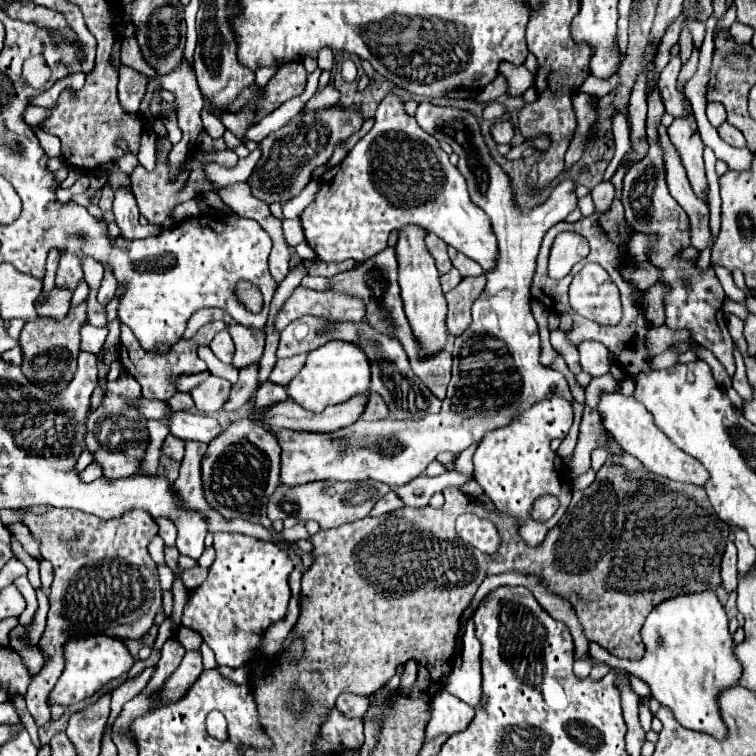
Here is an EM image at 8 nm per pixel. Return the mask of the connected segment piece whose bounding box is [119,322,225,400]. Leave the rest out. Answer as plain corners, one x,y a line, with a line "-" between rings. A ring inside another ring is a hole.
219,322
219,324
207,324
203,326
191,340
185,340
181,338
175,346
171,346
169,352
165,354
153,354
153,352
147,352
139,346
139,342
133,338
133,332
121,324
121,350
119,350
119,360
123,364
123,368
141,384
141,390
143,390
143,396
145,398
161,398
161,400
169,400
173,394
177,394
175,390
175,384
177,380
183,376
183,374
197,374
197,372
203,372
207,370
205,362
199,358
197,354
197,348
199,346
209,346
213,336
223,328
225,324

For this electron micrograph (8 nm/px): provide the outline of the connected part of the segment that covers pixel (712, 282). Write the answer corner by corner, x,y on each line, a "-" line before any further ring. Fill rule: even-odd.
647,118
647,144
649,150
645,158
633,162
627,168
627,174
623,178
623,192
621,192
621,202
625,206
625,218
631,222
631,226
637,232
645,234
659,234
659,242
651,248
649,260
657,268
663,270
661,280
671,286
671,292
665,296
665,314
667,320
665,324
669,328
687,328
691,330
691,338
701,344
703,348
711,350
719,362
725,366
729,376
735,372
735,362
733,362
733,340
727,332
727,320
723,310
723,300
725,292
715,276
715,272
709,268
709,272
701,272
695,262
681,260
675,254
683,248
687,248
689,242
689,218
685,210
671,198
665,182
665,170
663,170
663,148
659,146
659,128
661,118

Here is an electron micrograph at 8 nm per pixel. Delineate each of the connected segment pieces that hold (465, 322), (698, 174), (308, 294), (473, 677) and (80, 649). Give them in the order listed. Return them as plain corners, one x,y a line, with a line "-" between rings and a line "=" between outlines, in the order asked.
485,276
463,278
453,290
445,294
447,298
447,332
451,336
463,334
471,324
471,304
483,292
=
687,116
687,118
673,120
673,124
667,128
667,134
679,152
679,158
683,162
683,168
687,170
687,178
691,182
695,196
709,202
709,196
707,196
709,186
707,186
707,176
703,166
705,144
699,138
695,118
=
297,286
291,298
285,302
283,310
279,312
275,326
285,328
295,318
301,316
321,316
327,322
361,322
365,316
365,306
359,298
345,296
345,294
329,294
329,292
315,292
=
469,616
463,638
461,638
461,668
451,670
447,680
447,692
467,702
469,706
477,706
481,698
479,656
481,656
481,644
475,636
473,616
=
105,634
97,636
85,636
85,638
69,638
63,644
63,656
65,656
65,670
59,676
55,688
49,694
49,704
59,704
59,706
69,706
73,702
79,702
93,692
97,692
103,684
109,680
119,678
121,674
129,672
133,666
133,658
125,644
119,638
111,638

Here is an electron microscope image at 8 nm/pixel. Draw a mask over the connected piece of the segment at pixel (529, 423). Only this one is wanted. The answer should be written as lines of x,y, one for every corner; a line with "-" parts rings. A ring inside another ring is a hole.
549,398
535,404
531,410
515,416
511,426
489,432
477,446
473,454
475,474
473,480
485,490
493,504
519,524
519,536
527,546
537,546
543,542
549,528
553,528
565,514
571,502
571,482
563,460
551,452
549,442
557,436
565,436
573,424
573,408
565,398
-
553,494
559,498
561,506
557,516
547,522
535,522
531,518
533,502
543,496

